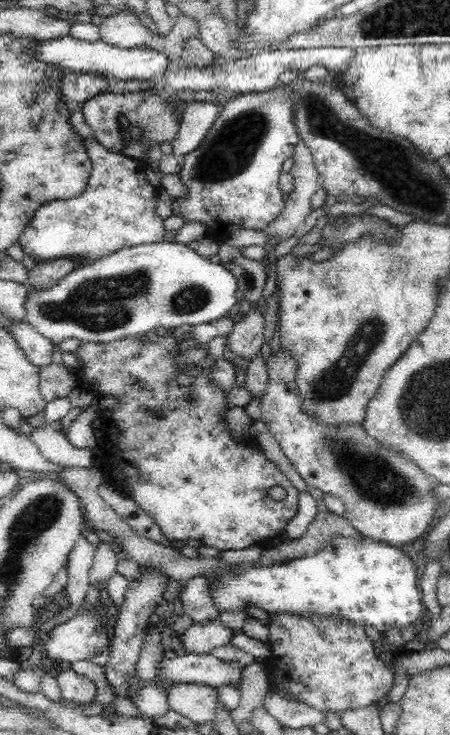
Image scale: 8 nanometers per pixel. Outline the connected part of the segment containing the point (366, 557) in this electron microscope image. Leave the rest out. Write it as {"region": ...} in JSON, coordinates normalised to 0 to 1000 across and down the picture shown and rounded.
{"region":[[[811,732],[809,739],[791,739],[778,733],[744,733],[736,736],[718,751],[698,756],[667,758],[631,765],[631,767],[582,769],[578,756],[584,751],[571,743],[540,748],[489,750],[482,761],[500,774],[480,777],[462,786],[464,815],[482,834],[531,833],[544,841],[567,841],[556,837],[556,824],[591,833],[596,838],[642,835],[664,841],[718,841],[720,844],[762,844],[789,849],[800,854],[831,854],[851,864],[867,857],[889,859],[931,845],[938,831],[938,810],[929,797],[931,781],[922,770],[902,759],[893,748],[880,744],[840,739]]]}

